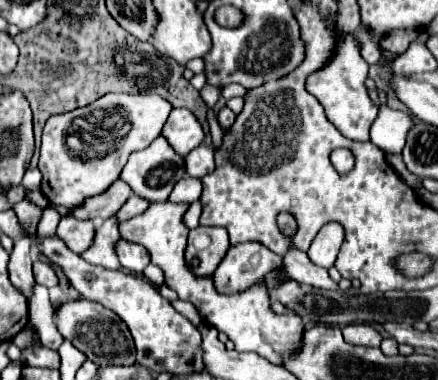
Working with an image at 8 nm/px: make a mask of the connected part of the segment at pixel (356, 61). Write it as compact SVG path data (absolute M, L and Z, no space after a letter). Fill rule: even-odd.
M356 33L350 37L344 37L340 45L336 47L334 57L328 61L326 67L316 71L308 77L308 91L318 97L318 101L324 105L328 119L336 125L336 129L352 139L352 141L368 141L370 139L370 125L374 123L378 115L378 107L368 97L368 91L364 87L366 75L368 75L368 63L362 59L358 43L354 41Z

